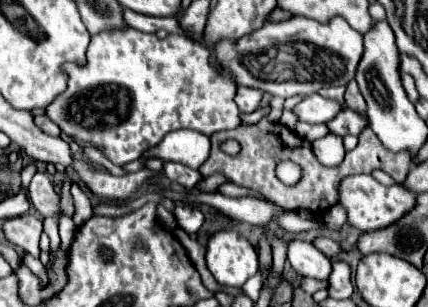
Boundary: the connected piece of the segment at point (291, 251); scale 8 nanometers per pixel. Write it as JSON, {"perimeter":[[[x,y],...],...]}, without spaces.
{"perimeter":[[[294,239],[288,247],[288,259],[296,273],[318,281],[328,281],[332,273],[332,261],[320,253],[312,243]]]}

